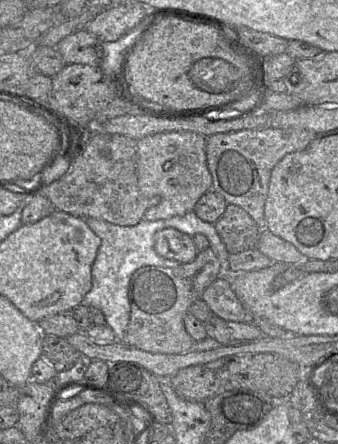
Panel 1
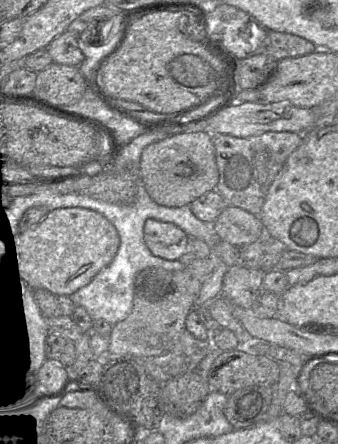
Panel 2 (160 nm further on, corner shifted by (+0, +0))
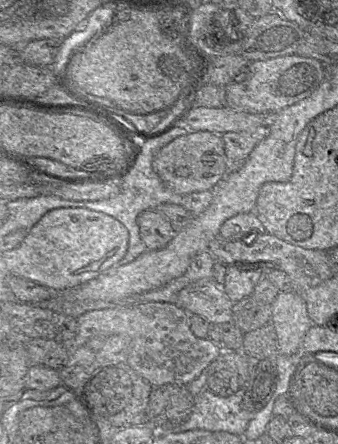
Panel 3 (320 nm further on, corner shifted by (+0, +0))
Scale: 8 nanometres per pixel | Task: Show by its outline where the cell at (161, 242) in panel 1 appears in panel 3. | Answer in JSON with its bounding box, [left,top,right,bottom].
[136,209,176,250]

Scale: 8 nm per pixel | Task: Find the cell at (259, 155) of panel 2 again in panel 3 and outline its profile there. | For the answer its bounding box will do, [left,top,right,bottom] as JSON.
[222,126,268,173]

